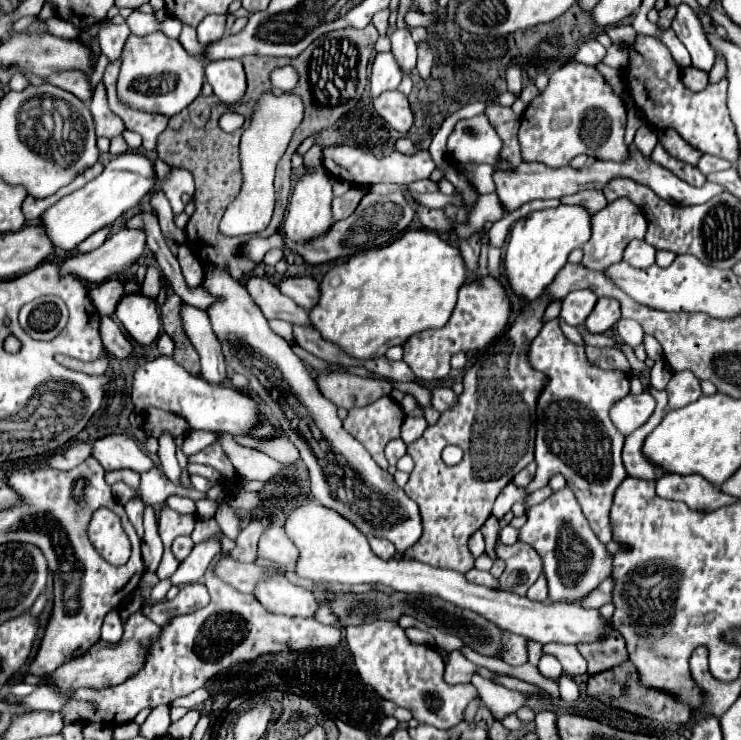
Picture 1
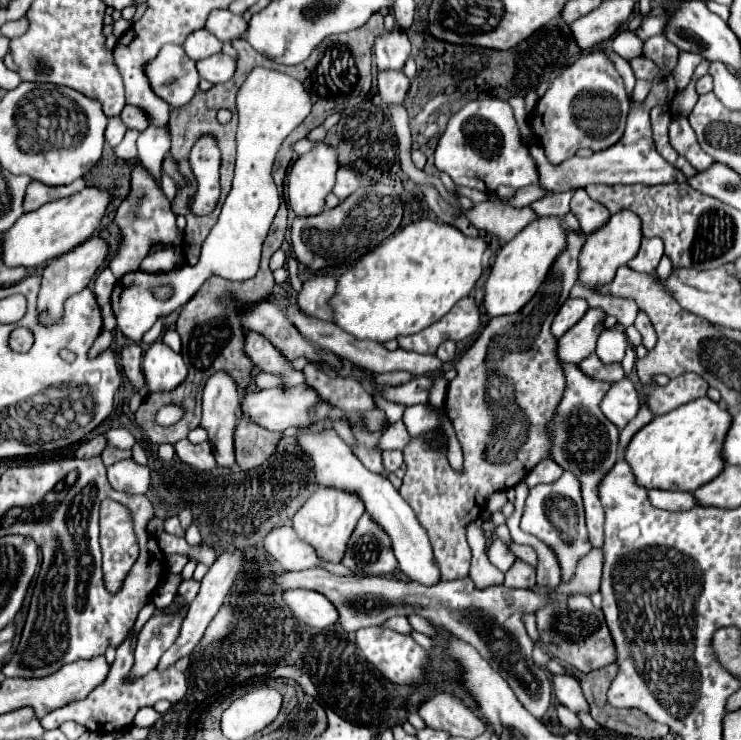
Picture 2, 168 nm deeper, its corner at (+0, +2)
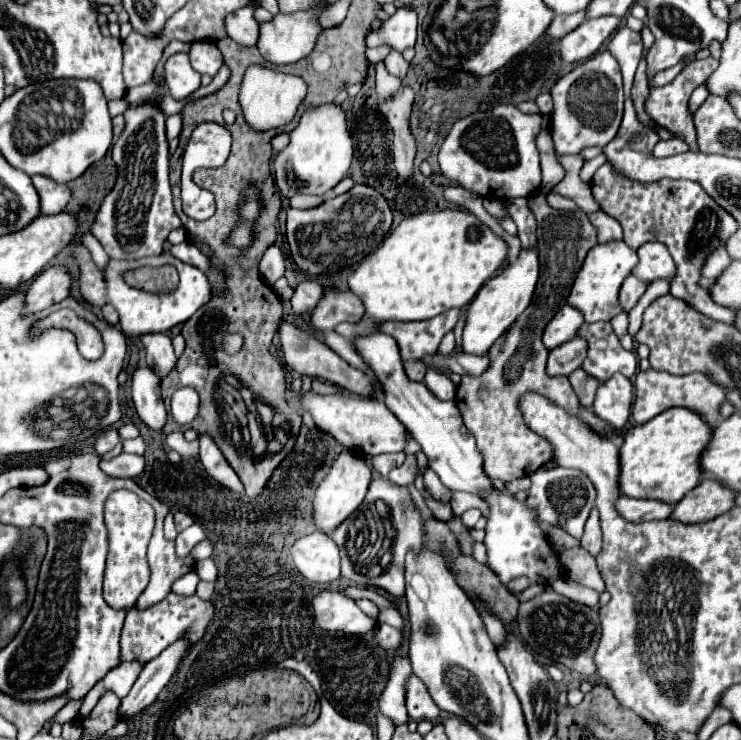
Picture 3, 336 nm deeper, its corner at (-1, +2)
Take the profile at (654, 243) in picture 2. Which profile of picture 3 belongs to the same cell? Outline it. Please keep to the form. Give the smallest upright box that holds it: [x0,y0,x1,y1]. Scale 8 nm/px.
[633,242,675,282]

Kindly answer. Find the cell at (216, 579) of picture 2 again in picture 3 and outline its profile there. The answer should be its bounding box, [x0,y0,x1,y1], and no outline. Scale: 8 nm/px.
[119,642,189,722]

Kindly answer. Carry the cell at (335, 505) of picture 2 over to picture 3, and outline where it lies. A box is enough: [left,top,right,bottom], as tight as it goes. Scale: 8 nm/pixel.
[313,448,373,536]

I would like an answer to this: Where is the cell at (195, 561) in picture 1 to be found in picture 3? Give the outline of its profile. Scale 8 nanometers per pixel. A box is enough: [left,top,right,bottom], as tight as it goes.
[195,558,217,582]

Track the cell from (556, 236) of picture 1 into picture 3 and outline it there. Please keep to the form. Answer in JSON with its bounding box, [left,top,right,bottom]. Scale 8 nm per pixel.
[461,248,539,356]

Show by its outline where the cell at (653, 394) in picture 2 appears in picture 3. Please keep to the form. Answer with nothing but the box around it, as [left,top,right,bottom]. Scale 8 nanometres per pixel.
[633,370,725,426]

